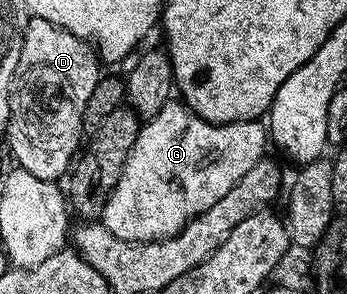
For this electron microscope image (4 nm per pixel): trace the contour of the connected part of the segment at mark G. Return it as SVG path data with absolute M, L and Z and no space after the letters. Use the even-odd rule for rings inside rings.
M183 101L168 102L158 116L141 125L126 168L108 198L102 225L127 242L159 242L162 238L170 238L180 233L192 219L204 214L206 208L218 204L218 200L222 200L222 196L226 196L226 192L230 192L230 188L265 157L267 146L270 146L270 134L263 121L227 122L219 126L216 122L202 120Z

